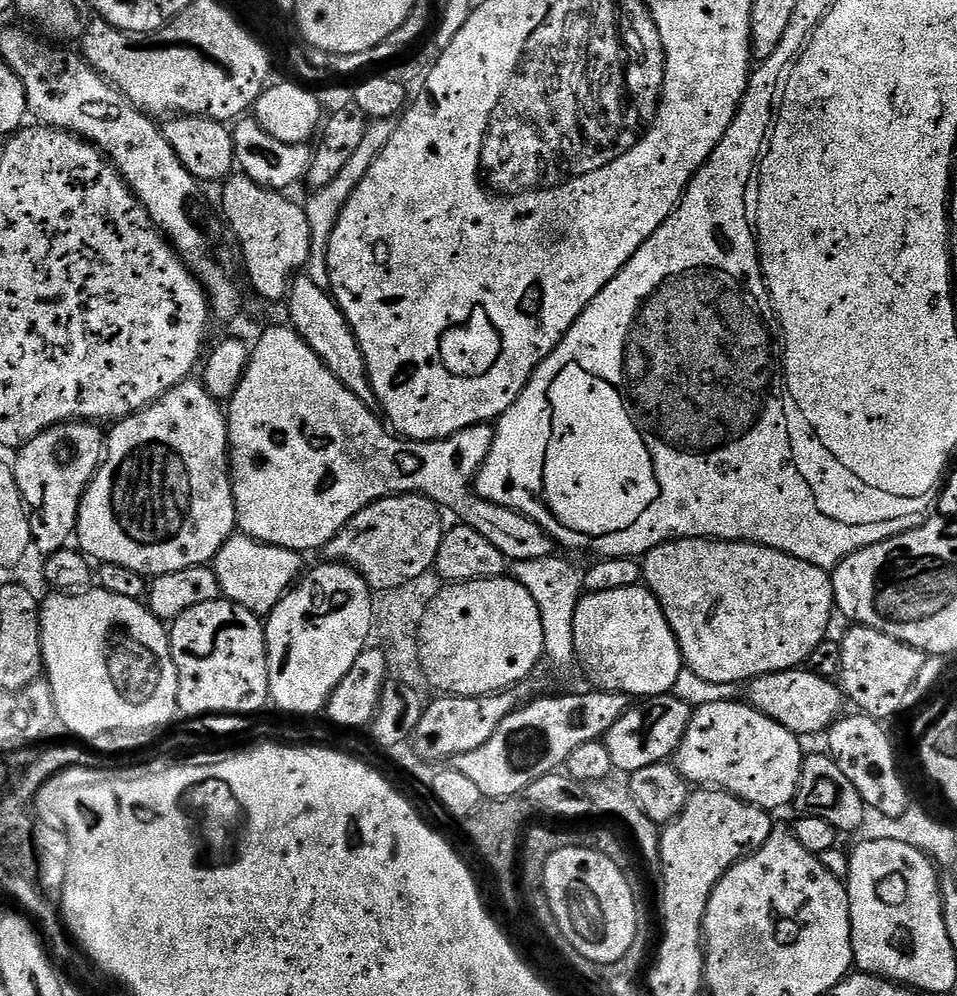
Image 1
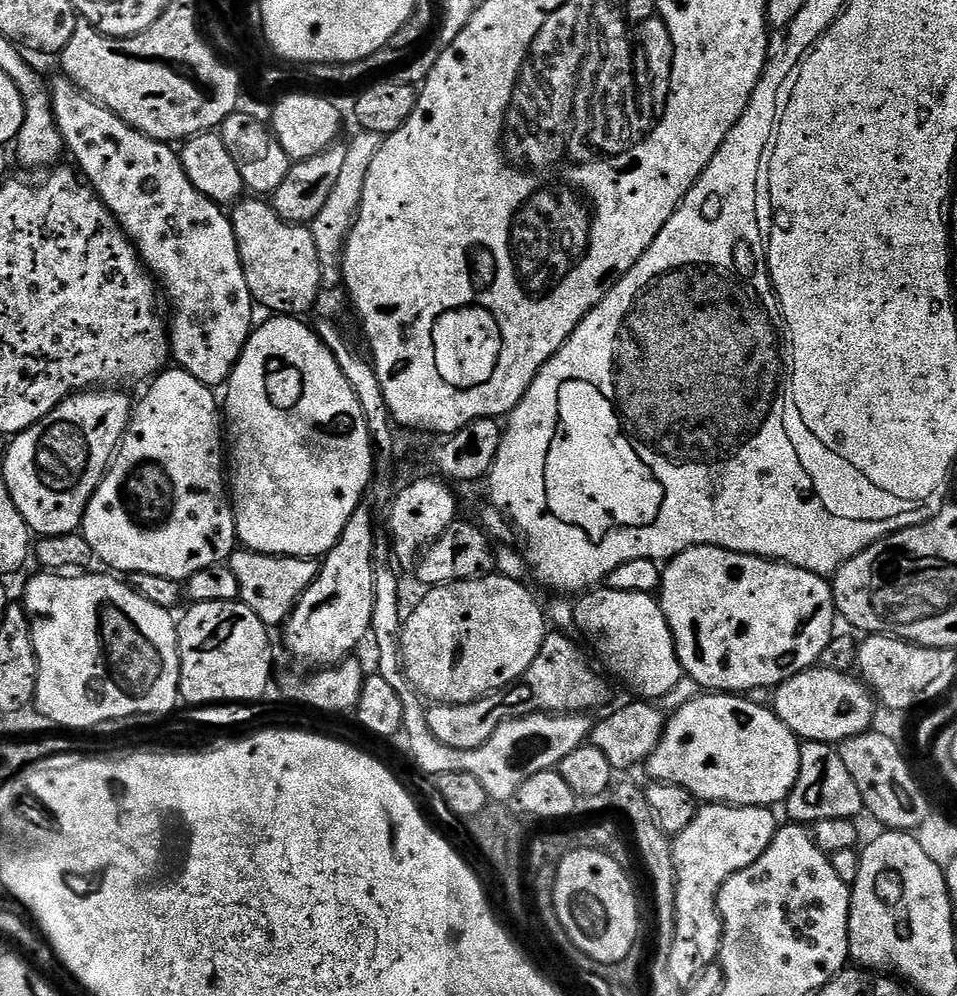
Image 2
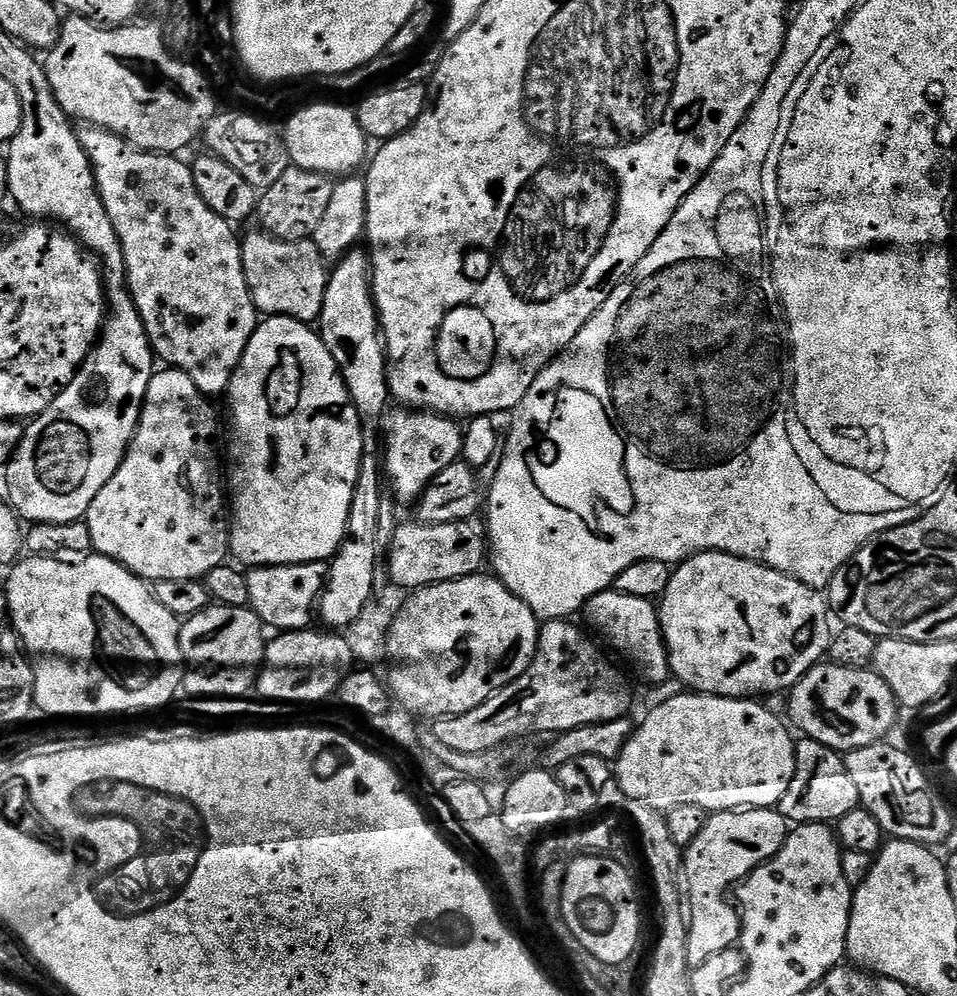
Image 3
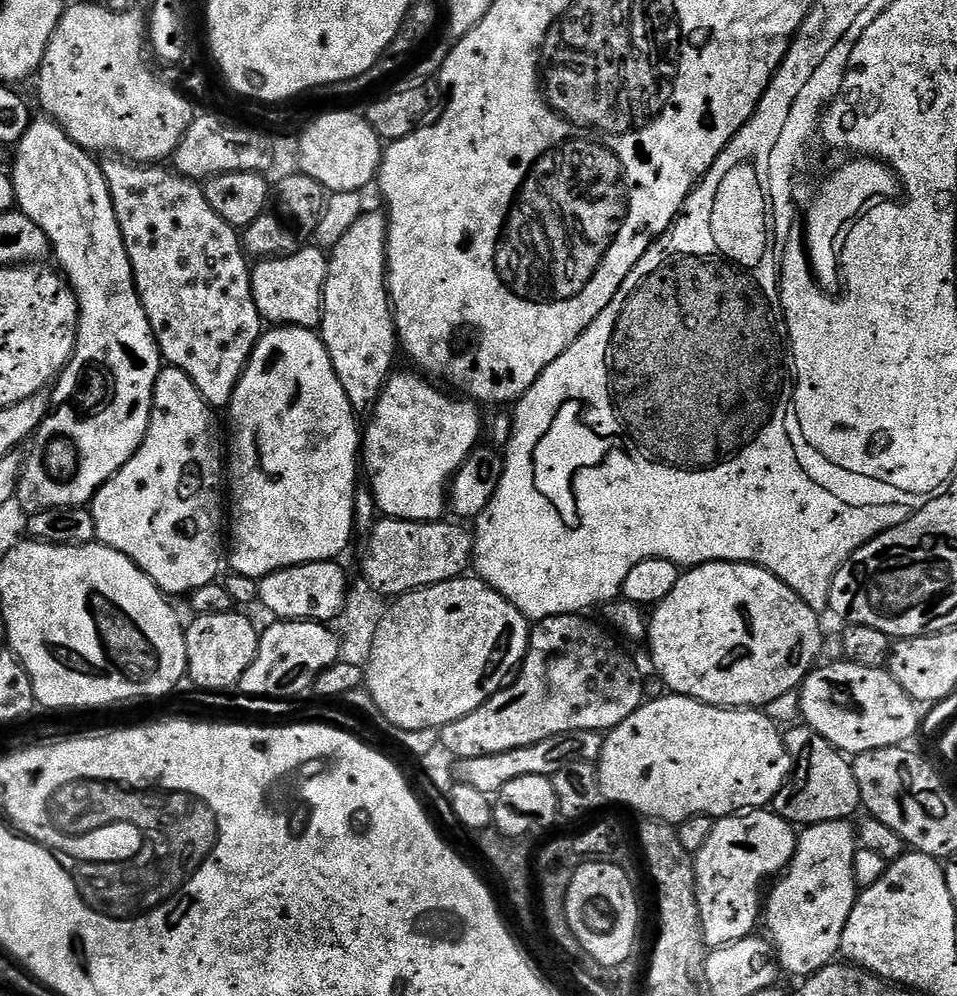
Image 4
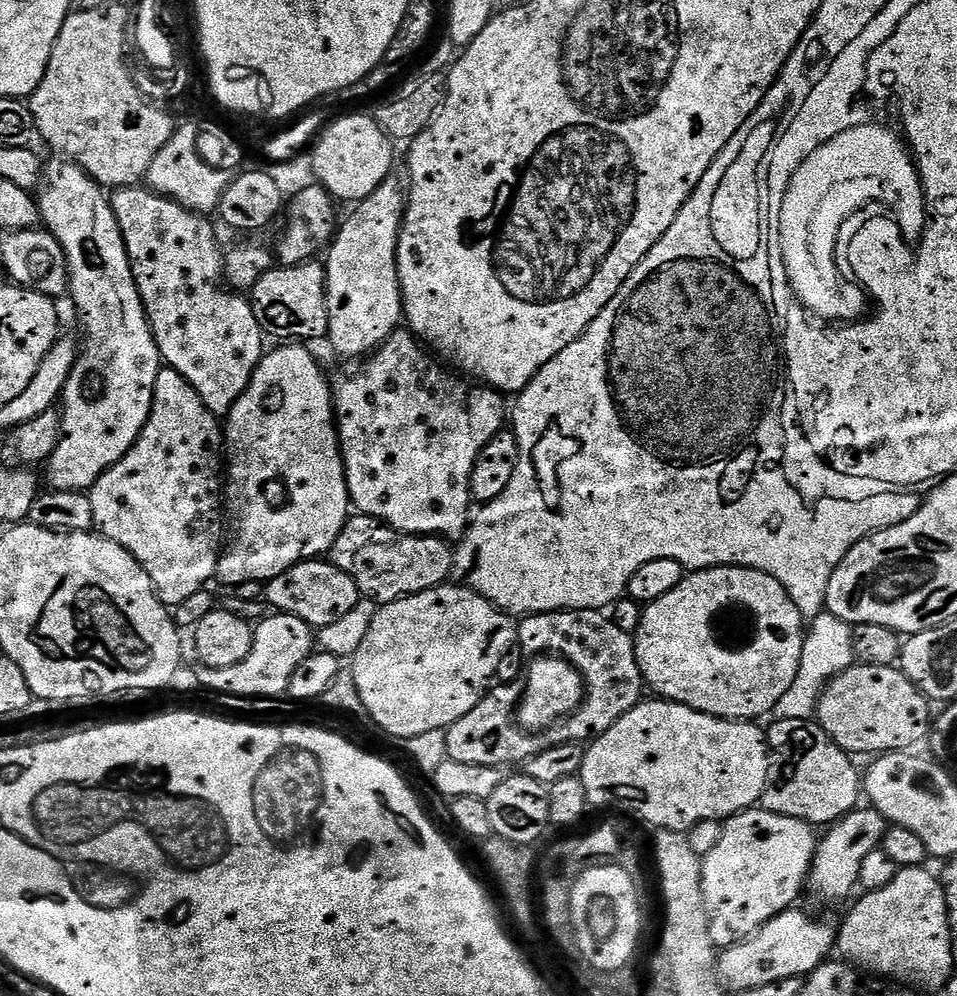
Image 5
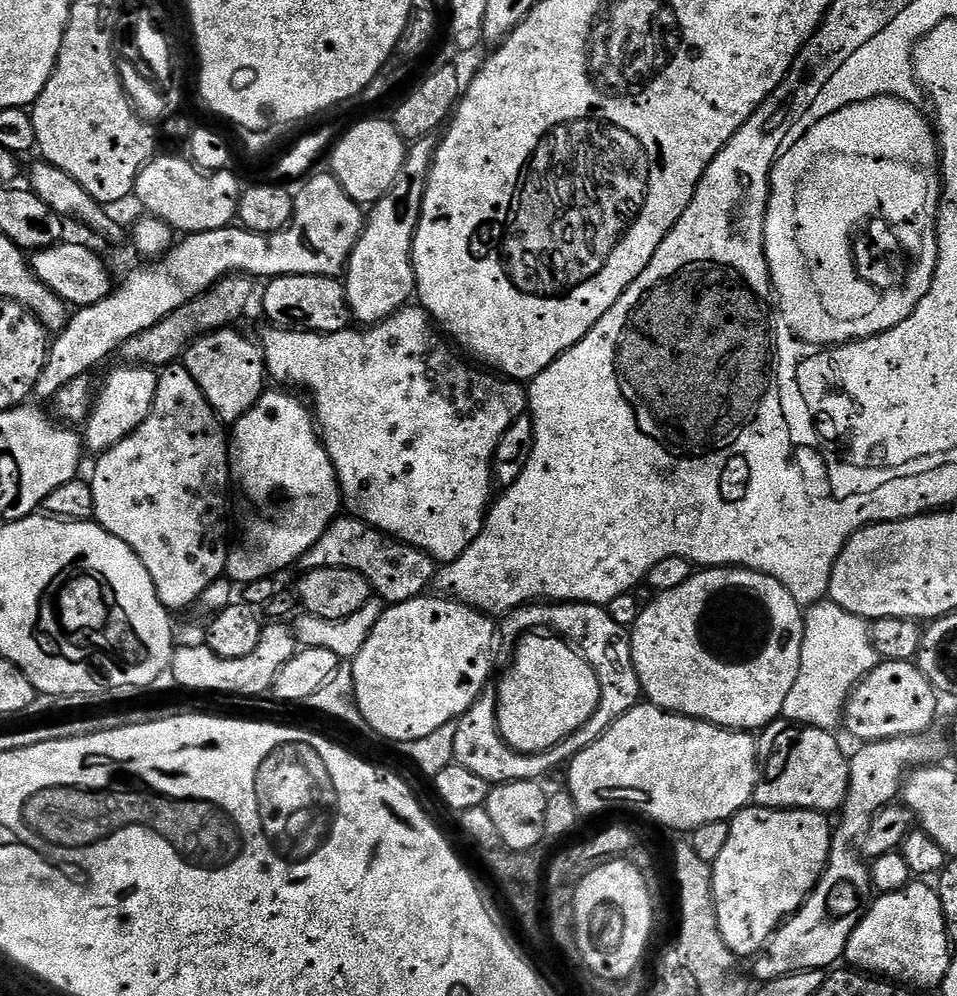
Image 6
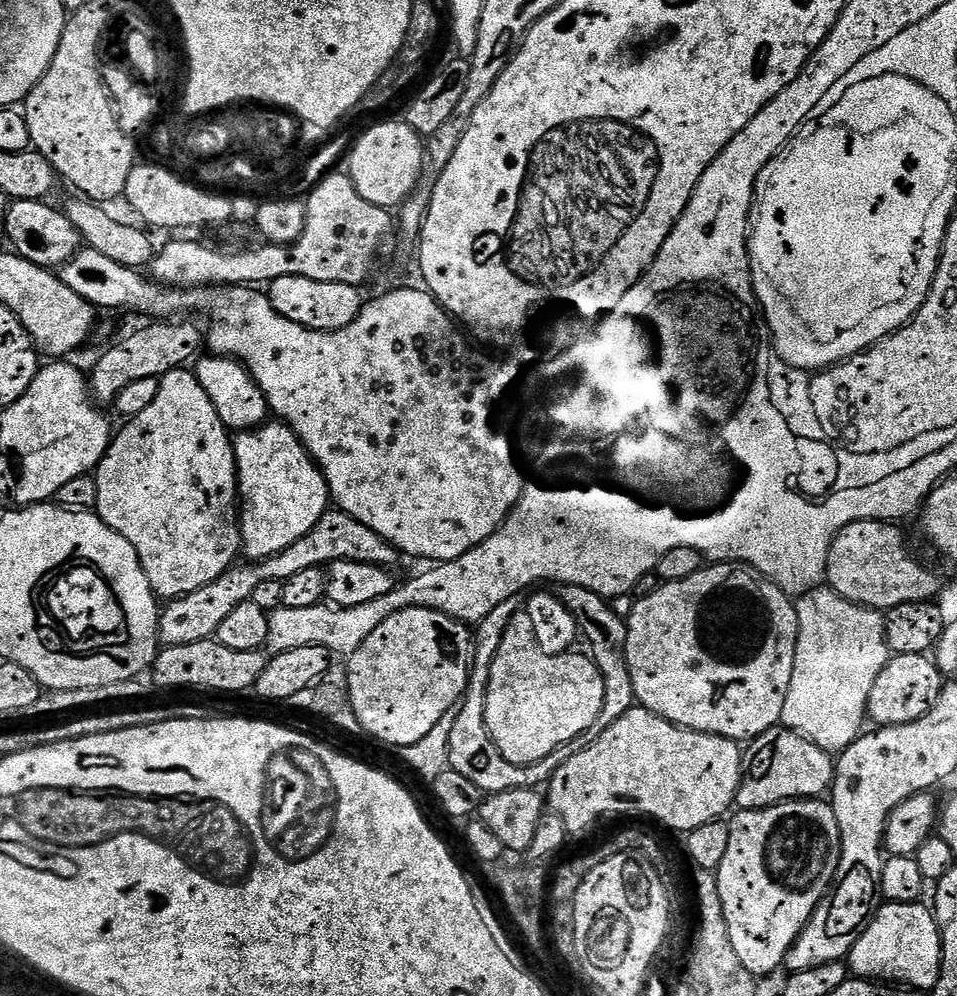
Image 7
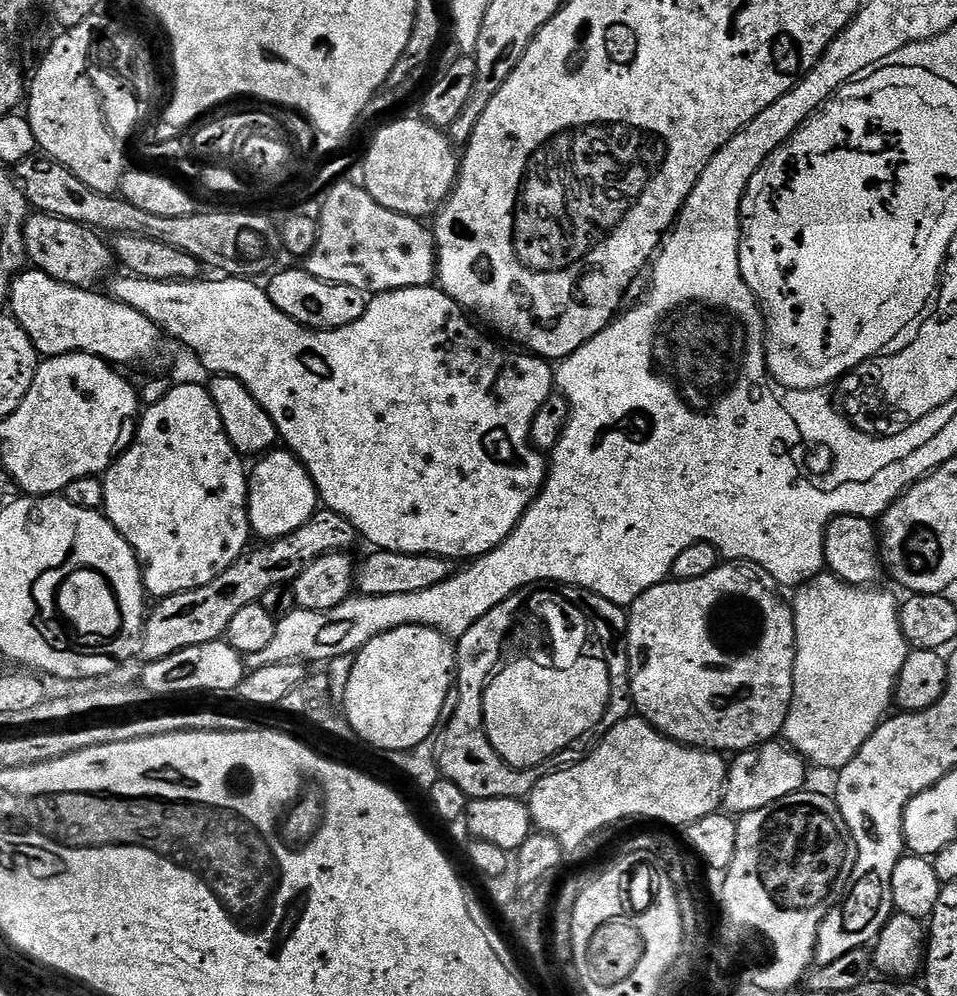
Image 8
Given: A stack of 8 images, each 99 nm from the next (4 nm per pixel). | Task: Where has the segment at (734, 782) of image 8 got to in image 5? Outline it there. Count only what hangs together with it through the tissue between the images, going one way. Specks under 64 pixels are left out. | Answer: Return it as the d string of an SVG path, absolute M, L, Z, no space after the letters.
M782 720L775 725L780 736L789 736L796 745L788 756L788 761L780 768L780 773L769 779L768 786L762 797L762 807L765 812L773 812L779 816L789 816L805 820L806 823L819 826L831 826L850 812L855 812L862 800L862 776L852 765L853 757L842 751L826 734L826 730L816 722L797 722Z

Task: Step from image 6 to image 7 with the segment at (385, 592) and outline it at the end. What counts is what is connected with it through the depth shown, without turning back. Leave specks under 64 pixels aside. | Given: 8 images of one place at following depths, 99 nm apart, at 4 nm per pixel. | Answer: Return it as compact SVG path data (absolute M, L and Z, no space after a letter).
M329 510L318 518L314 530L294 546L286 546L278 554L265 560L244 562L244 565L233 566L223 572L214 582L194 590L190 594L180 596L177 600L169 600L163 605L160 614L160 642L161 645L173 648L174 646L190 646L194 642L202 642L215 637L218 626L222 626L227 618L242 602L252 599L254 589L262 582L271 580L289 580L294 574L302 574L302 570L311 568L323 569L329 564L345 560L359 564L373 564L379 568L395 569L395 564L402 560L401 553L396 551L392 544L388 544L370 526L362 526L350 514L339 510Z

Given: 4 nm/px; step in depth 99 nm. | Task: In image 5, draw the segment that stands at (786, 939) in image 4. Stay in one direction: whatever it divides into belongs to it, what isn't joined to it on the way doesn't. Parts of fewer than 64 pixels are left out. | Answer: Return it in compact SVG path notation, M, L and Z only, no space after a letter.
M871 806L857 807L855 812L836 821L827 829L828 832L816 845L816 856L812 860L812 871L806 881L807 891L813 892L820 900L832 904L835 900L844 900L857 887L862 862L866 854L884 843L884 835L888 833L890 825L881 812Z

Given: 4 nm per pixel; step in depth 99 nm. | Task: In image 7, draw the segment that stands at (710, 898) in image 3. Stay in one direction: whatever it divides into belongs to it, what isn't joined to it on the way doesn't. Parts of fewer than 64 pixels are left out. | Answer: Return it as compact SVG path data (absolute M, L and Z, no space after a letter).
M820 798L810 800L787 800L784 804L775 804L769 808L755 808L749 812L740 810L737 816L730 820L730 847L726 850L726 858L722 858L722 866L717 868L716 881L718 882L718 898L722 898L722 914L726 914L726 930L730 930L730 942L734 946L734 954L750 974L757 978L768 976L771 972L781 971L786 954L794 946L794 942L802 934L802 930L810 922L814 910L829 895L836 878L836 871L840 865L840 831L838 818L834 814L831 803Z

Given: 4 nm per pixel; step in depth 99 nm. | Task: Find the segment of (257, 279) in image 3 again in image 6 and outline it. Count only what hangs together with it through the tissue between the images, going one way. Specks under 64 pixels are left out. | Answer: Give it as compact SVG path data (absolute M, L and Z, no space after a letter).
M278 276L267 281L268 284L262 288L262 296L264 292L264 316L268 319L267 323L274 328L291 328L301 332L342 332L349 327L350 313L348 311L348 299L344 293L343 283L334 276Z

